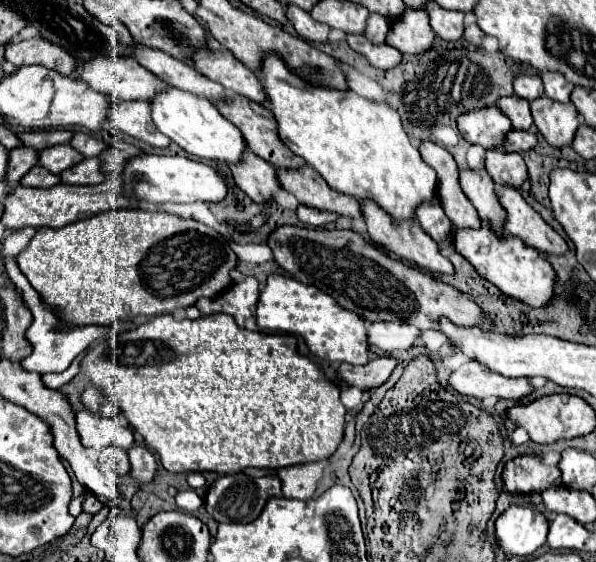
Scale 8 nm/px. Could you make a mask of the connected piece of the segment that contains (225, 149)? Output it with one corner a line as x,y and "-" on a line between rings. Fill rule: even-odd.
169,87
167,91
159,93
159,97
155,97
155,101
151,103
151,111
157,129
165,133
173,143
183,147
187,153
199,159
225,163
229,167
241,163
241,155
247,149
247,141
243,139
239,127
227,121
211,101

